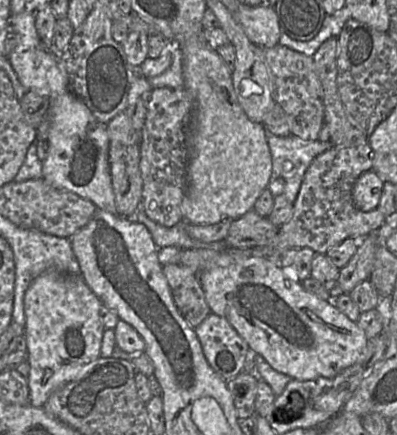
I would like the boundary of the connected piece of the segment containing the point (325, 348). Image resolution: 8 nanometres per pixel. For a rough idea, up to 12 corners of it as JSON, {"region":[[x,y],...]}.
{"region":[[278,260],[203,271],[210,311],[292,380],[369,339]]}

